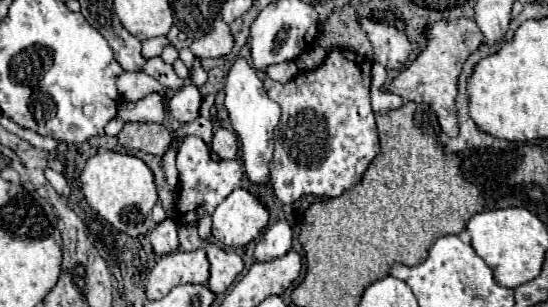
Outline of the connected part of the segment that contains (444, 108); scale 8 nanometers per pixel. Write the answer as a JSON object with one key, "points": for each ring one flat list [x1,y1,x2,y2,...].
{"points":[[453,19,453,21,435,21,425,29,427,47,411,61,407,63,399,75,387,85,387,89,405,101,413,103,427,103,435,115,439,117,441,129,449,135,457,135,457,111,455,111,455,95,457,95,457,77,461,73,463,61,481,45,483,33,477,27,475,19]]}

